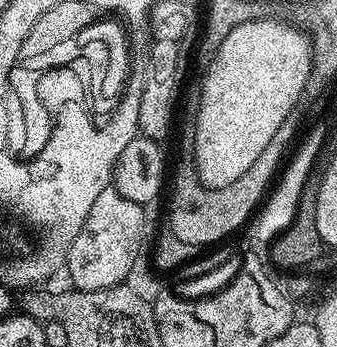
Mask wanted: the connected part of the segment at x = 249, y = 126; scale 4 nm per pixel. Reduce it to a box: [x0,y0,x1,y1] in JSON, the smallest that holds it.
[193,19,313,188]

